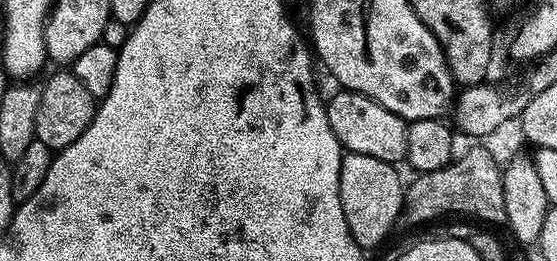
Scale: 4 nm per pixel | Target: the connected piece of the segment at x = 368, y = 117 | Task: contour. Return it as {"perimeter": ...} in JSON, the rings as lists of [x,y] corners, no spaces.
{"perimeter":[[[339,91],[326,101],[330,127],[340,141],[341,146],[349,153],[374,155],[374,159],[400,163],[407,158],[406,135],[408,125],[404,118],[394,115],[374,99],[361,93]]]}

